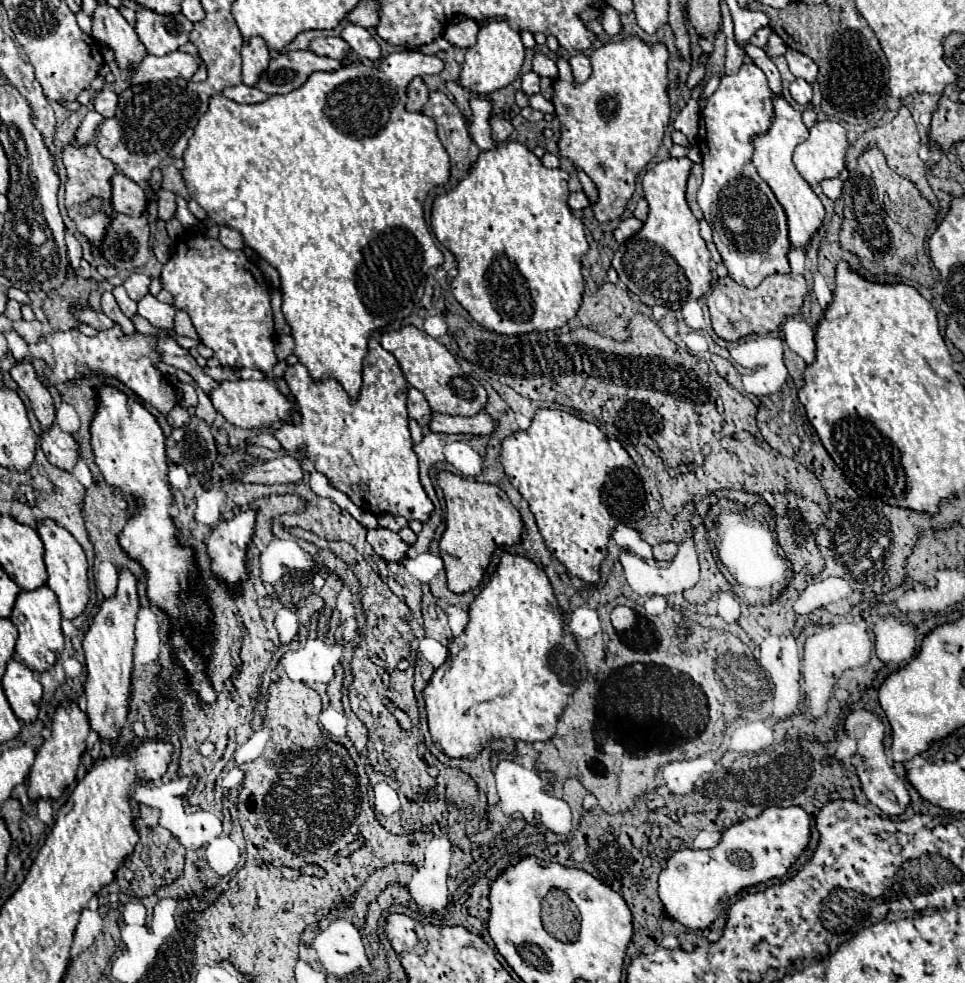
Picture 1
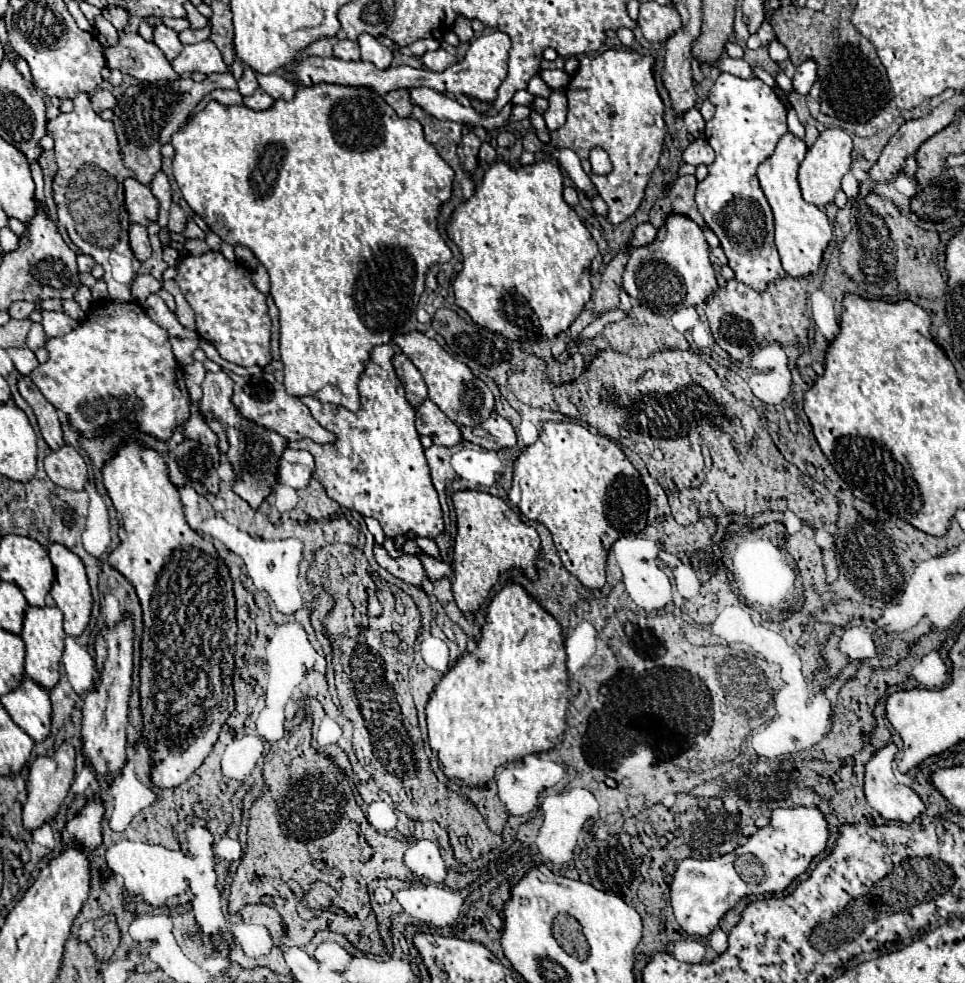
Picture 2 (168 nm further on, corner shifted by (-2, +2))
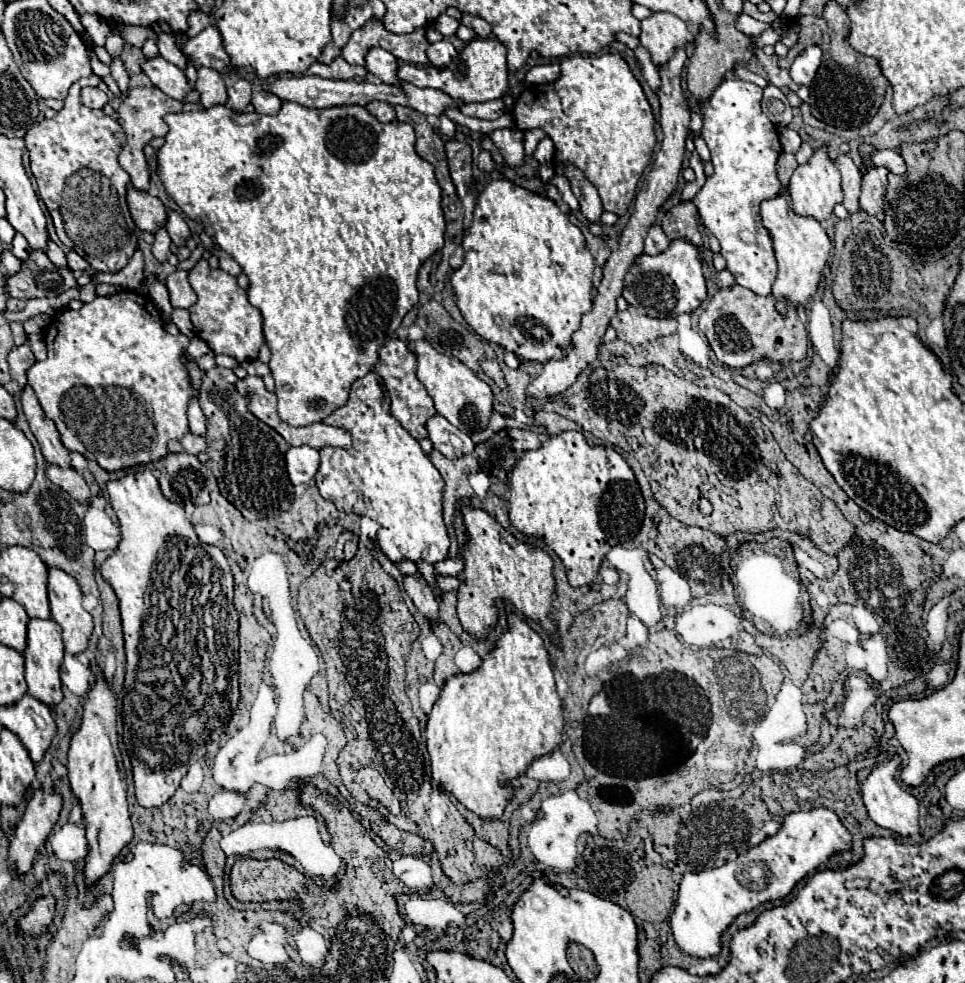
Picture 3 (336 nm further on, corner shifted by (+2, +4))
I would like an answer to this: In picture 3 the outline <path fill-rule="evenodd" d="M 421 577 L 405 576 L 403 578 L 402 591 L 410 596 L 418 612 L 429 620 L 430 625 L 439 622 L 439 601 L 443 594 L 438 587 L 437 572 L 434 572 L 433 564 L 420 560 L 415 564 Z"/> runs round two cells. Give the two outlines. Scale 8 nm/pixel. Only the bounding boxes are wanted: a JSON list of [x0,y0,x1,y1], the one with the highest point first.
[[415,560,443,599],[402,575,439,625]]

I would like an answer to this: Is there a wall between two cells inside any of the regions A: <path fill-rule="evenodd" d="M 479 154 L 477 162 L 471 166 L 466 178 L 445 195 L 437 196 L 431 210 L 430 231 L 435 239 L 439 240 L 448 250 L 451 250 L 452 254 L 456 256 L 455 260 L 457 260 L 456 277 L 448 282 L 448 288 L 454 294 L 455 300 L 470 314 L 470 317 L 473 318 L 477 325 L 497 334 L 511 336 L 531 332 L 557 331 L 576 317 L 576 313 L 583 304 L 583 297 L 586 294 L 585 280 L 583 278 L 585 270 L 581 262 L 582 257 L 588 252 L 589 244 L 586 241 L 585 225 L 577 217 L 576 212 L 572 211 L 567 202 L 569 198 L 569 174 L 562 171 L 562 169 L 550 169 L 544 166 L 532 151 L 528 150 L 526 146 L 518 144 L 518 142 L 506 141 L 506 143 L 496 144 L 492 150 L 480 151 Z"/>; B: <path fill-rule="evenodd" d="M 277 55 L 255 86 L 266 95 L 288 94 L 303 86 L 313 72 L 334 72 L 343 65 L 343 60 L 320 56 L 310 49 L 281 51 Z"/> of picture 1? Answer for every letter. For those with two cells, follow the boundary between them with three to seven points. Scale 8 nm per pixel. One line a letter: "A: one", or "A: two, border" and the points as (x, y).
A: one
B: one

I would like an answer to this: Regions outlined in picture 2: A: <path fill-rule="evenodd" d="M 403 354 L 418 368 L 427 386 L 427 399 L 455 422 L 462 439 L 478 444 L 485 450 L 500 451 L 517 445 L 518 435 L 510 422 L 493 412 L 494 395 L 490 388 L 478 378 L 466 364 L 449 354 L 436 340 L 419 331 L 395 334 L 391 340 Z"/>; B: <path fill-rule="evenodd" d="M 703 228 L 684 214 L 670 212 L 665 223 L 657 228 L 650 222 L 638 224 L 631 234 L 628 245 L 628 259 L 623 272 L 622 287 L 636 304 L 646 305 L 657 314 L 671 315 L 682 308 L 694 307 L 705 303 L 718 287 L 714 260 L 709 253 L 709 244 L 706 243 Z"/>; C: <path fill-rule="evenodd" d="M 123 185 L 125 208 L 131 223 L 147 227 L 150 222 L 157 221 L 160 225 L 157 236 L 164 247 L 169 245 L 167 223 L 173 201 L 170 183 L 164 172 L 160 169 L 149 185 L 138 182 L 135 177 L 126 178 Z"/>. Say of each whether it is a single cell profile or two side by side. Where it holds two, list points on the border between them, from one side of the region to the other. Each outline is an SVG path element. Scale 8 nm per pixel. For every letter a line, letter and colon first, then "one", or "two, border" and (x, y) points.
A: two, border (493, 412), (476, 426), (458, 425)
B: two, border (657, 229), (655, 236), (648, 243), (628, 248)
C: two, border (149, 185), (151, 193), (158, 202), (157, 220)

